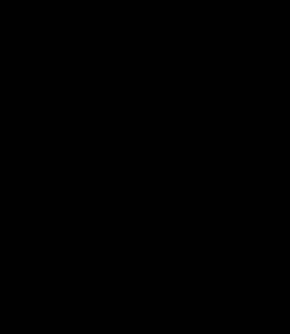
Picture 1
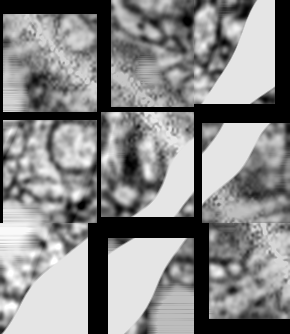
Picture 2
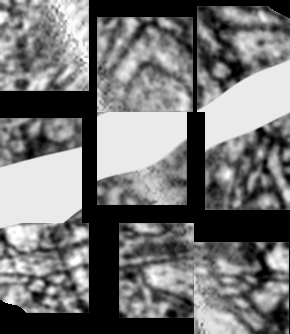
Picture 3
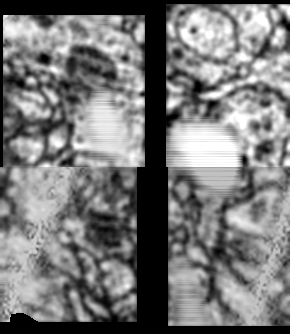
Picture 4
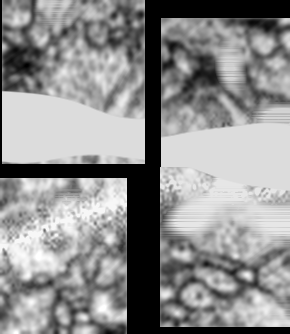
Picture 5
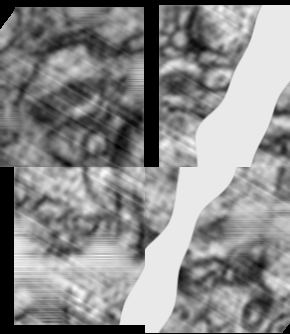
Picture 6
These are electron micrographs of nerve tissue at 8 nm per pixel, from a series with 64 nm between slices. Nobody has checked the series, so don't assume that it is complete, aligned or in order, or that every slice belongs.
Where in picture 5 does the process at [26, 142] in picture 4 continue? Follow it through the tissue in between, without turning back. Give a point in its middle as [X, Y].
[173, 85]

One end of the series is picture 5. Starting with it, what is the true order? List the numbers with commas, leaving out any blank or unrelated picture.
5, 6, 2, 4, 3

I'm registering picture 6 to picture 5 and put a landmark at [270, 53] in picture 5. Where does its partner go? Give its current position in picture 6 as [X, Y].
[206, 325]

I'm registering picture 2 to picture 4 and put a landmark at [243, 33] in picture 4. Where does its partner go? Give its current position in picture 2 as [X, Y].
[43, 164]

